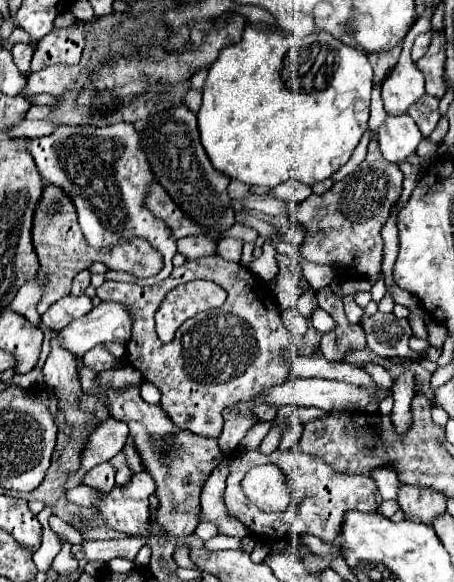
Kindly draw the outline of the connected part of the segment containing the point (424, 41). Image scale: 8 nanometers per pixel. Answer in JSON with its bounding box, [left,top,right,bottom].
[411,30,433,62]

